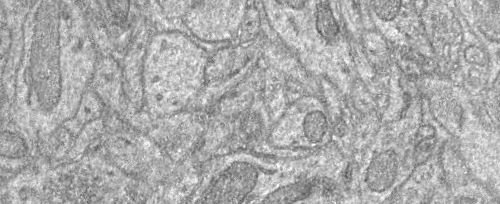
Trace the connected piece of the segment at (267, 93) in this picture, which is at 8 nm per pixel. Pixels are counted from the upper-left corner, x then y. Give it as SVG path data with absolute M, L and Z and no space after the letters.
M265 65L262 97L273 124L280 120L289 106L285 96L286 82L285 74L273 66Z

